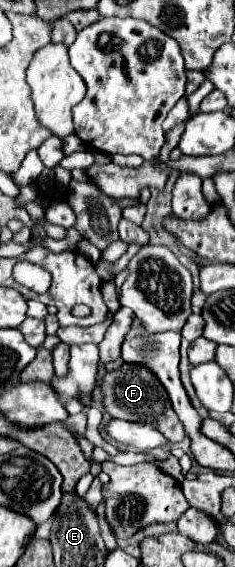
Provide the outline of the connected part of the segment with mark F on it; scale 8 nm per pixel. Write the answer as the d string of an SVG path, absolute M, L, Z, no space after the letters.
M124 362L120 368L106 372L104 380L102 380L102 406L114 418L154 424L170 442L180 442L188 436L184 430L184 424L174 414L166 388L160 384L156 374L152 370L148 370L144 364Z

